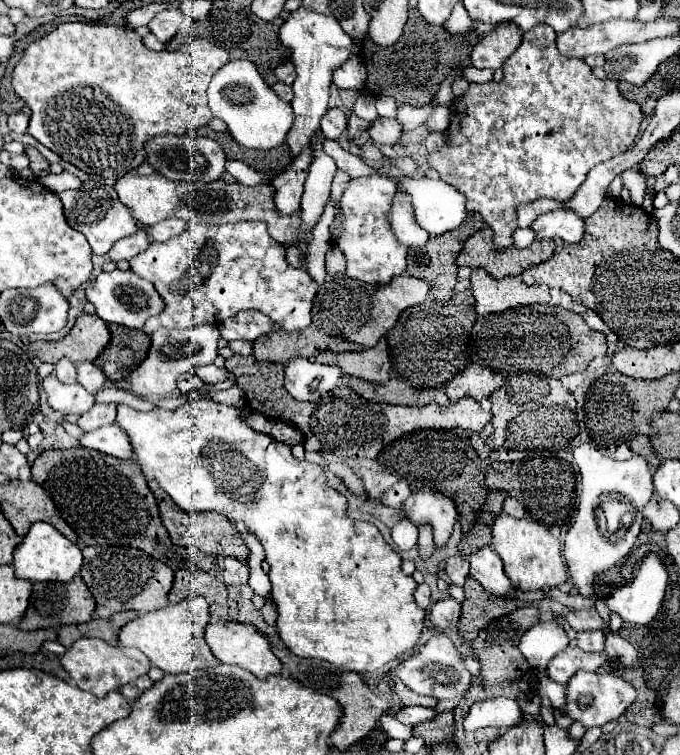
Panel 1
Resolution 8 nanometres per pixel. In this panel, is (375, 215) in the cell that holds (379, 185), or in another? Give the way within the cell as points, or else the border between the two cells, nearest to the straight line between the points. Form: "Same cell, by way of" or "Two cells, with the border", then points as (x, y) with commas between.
Same cell, by way of (377, 198)

